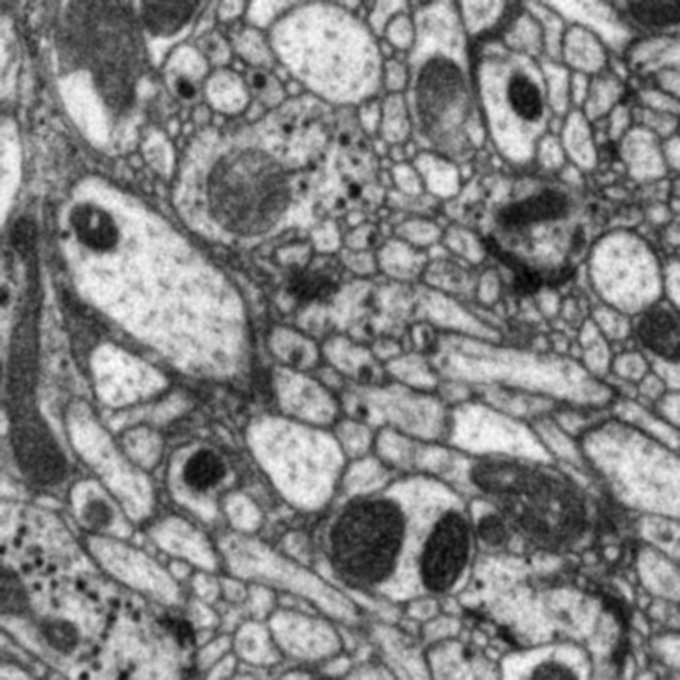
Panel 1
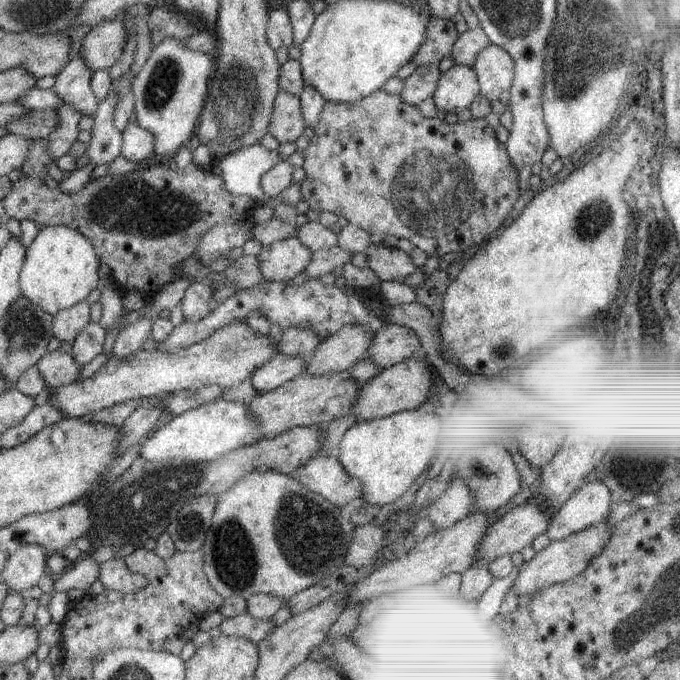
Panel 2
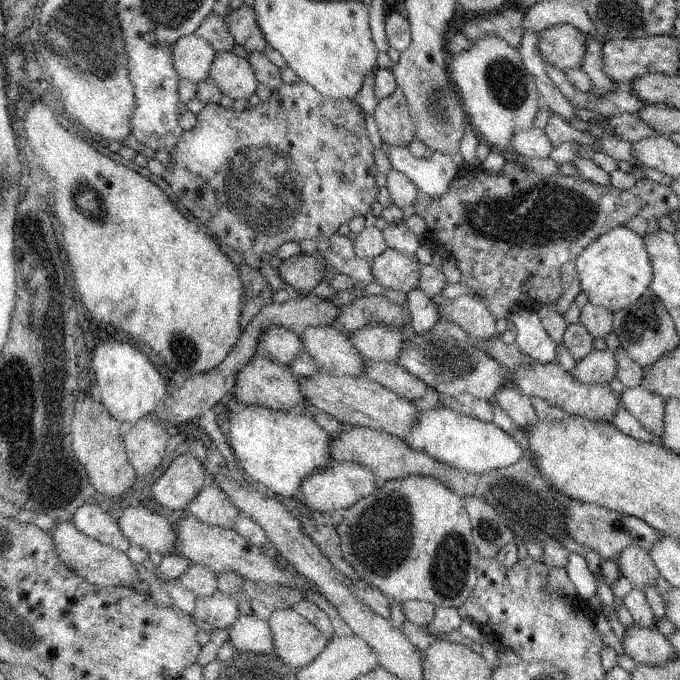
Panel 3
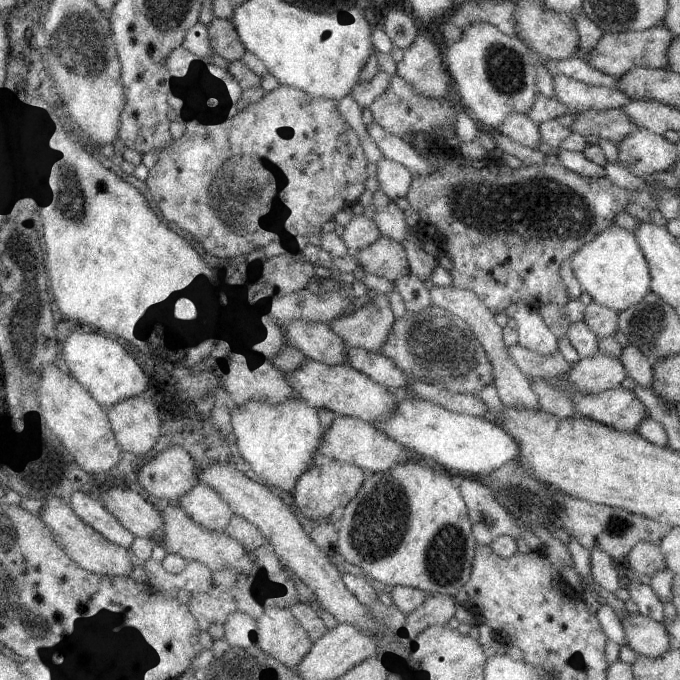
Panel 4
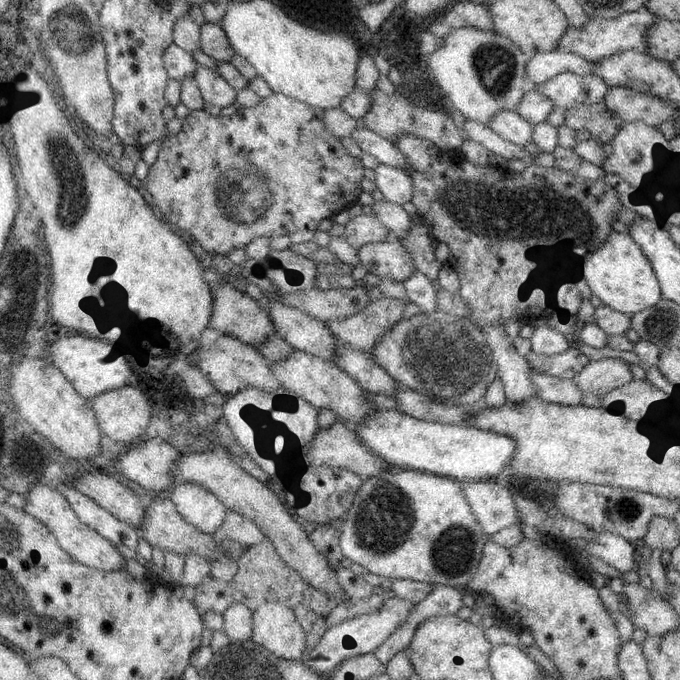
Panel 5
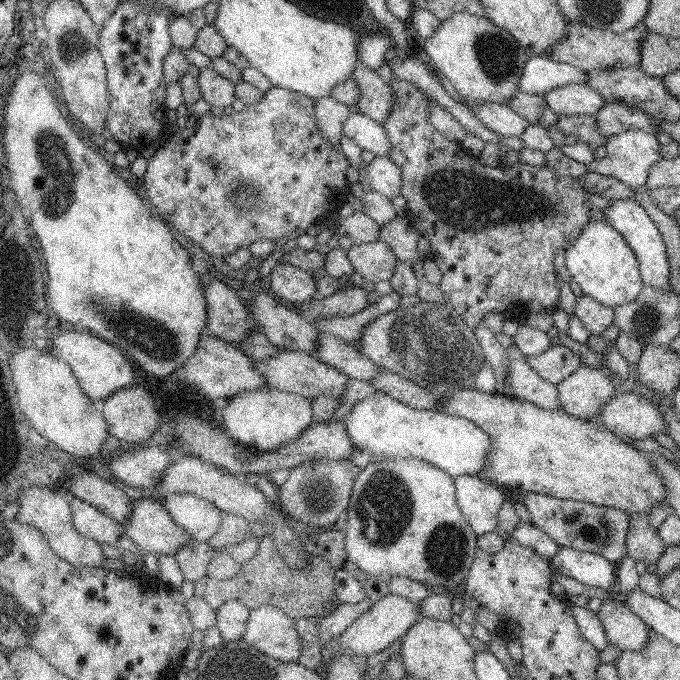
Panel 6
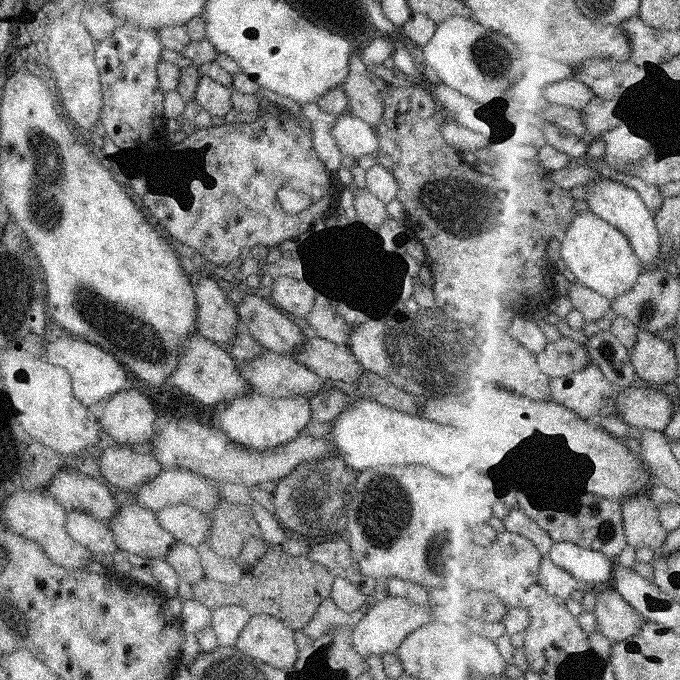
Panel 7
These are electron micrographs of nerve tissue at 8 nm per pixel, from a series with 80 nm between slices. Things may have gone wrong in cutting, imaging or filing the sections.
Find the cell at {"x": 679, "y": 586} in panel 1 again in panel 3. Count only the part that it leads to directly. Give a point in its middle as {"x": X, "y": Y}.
{"x": 634, "y": 564}

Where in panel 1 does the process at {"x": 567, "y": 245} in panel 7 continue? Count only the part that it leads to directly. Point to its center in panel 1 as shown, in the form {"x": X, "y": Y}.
{"x": 622, "y": 267}

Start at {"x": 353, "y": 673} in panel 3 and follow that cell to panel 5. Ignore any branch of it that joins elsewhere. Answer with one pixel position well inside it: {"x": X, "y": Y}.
{"x": 363, "y": 634}

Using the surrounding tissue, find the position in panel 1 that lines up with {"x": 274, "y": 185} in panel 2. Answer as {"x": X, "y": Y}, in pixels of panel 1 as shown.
{"x": 405, "y": 185}

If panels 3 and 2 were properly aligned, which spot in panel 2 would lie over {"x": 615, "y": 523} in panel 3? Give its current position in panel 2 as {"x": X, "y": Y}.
{"x": 49, "y": 522}

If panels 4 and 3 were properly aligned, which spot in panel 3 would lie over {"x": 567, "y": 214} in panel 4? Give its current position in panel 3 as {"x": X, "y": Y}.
{"x": 568, "y": 218}

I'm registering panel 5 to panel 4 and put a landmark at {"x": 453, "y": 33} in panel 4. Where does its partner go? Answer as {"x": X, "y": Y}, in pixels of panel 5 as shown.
{"x": 447, "y": 46}

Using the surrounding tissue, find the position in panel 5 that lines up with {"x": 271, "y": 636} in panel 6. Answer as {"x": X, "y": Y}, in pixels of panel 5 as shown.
{"x": 272, "y": 633}

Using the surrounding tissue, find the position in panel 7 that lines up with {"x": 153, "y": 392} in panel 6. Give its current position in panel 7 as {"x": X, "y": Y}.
{"x": 152, "y": 399}

